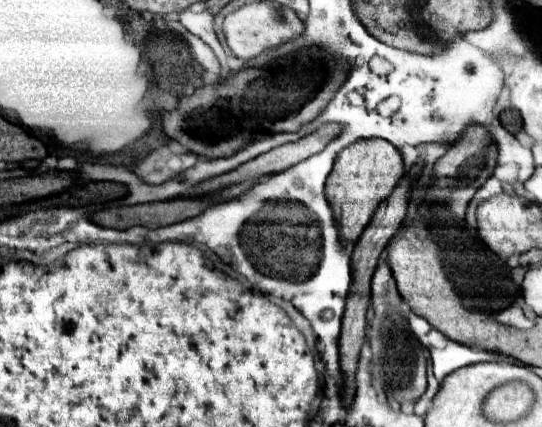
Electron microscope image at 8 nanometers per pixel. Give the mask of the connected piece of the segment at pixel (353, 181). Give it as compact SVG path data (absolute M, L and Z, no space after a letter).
M384 139L358 141L340 151L334 169L326 181L326 199L332 207L342 241L356 243L364 227L374 217L378 205L390 197L390 193L394 191L402 177L404 177L402 155L392 143L386 143Z

